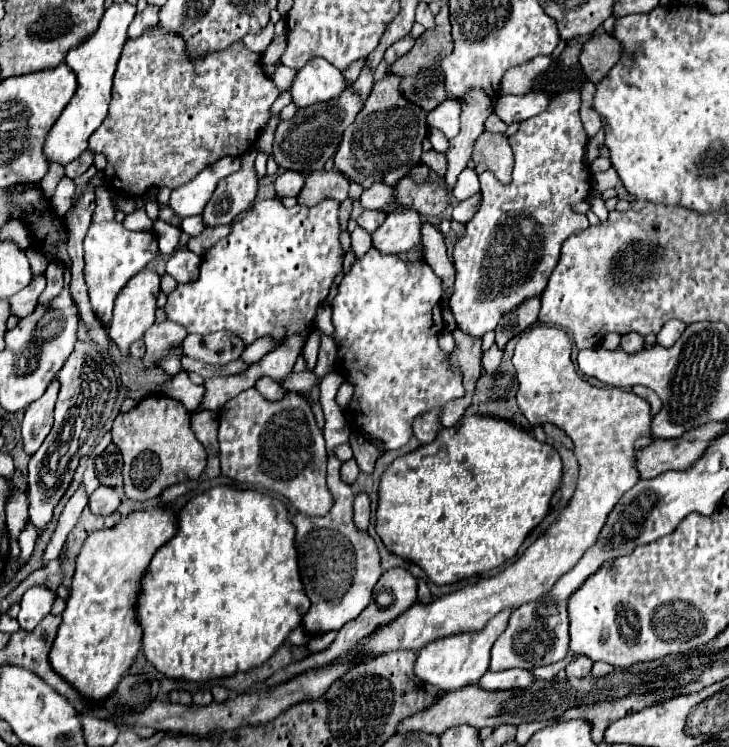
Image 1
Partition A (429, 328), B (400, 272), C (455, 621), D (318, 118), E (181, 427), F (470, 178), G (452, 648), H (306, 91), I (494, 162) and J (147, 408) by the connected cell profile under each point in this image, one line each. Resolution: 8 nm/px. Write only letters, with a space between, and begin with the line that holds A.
A B
C
D
E J
F
G
H
I

